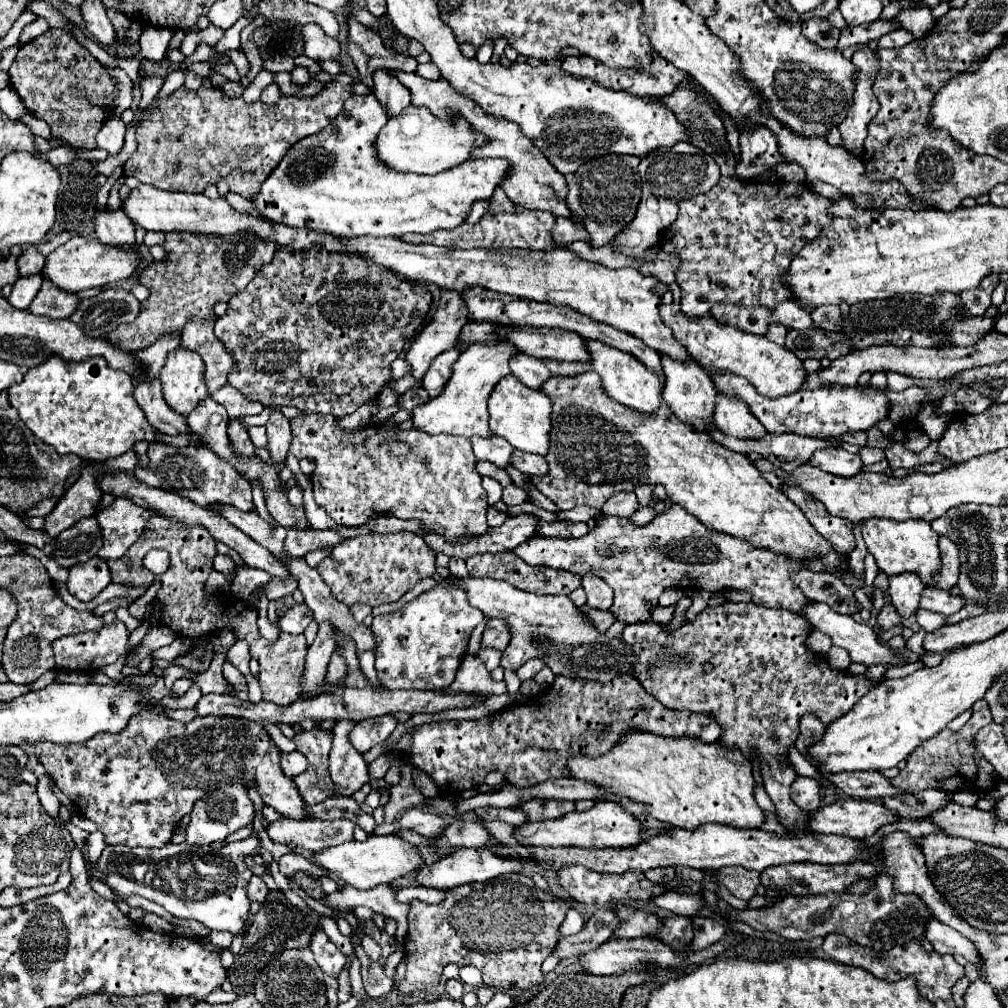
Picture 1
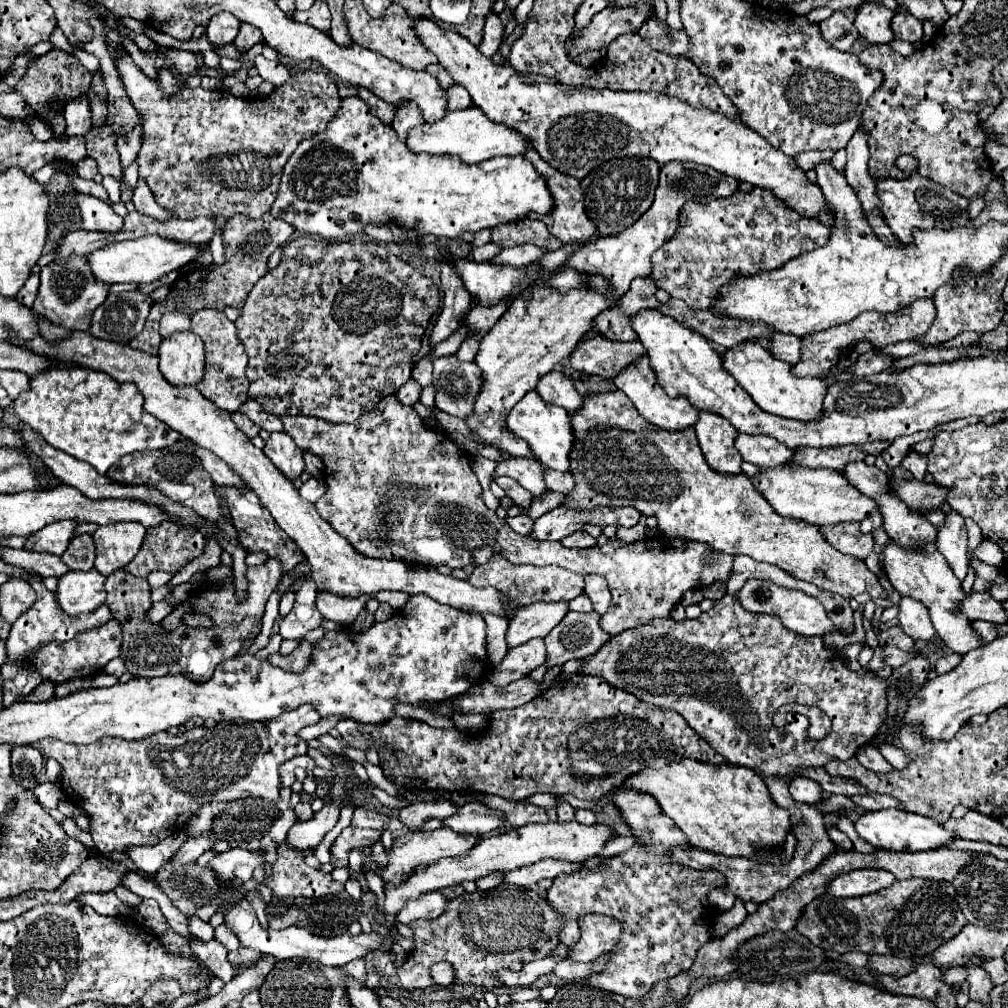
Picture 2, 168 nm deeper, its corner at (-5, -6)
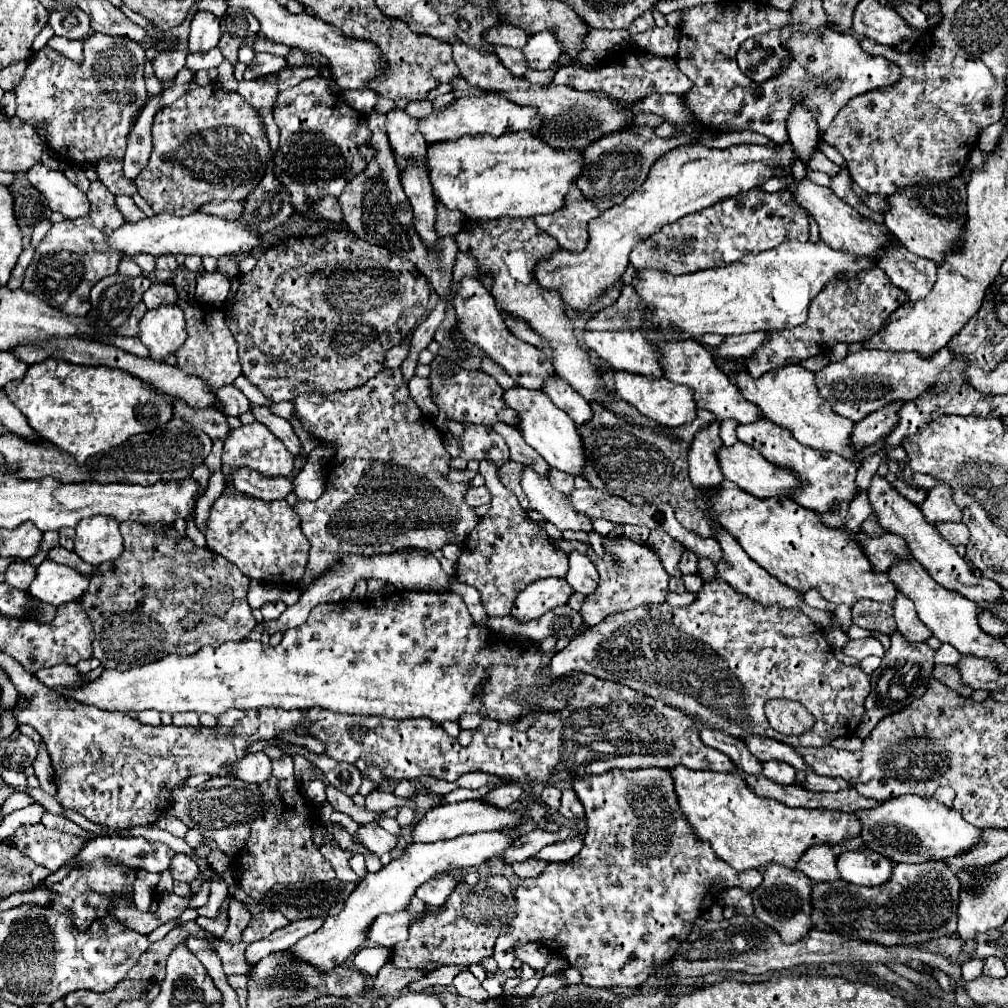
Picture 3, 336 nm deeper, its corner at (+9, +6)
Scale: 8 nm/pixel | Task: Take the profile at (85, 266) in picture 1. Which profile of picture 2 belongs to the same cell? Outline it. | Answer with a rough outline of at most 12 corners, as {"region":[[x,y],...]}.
{"region":[[155,235],[87,257],[103,283],[153,283],[197,261],[199,245]]}

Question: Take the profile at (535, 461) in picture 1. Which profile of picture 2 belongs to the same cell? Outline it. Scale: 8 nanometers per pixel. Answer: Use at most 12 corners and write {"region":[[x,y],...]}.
{"region":[[545,471],[551,491],[571,493],[575,481],[571,473]]}

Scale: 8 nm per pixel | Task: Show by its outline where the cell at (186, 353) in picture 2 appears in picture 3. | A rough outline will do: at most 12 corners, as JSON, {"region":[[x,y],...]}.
{"region":[[177,305],[147,311],[139,339],[153,361],[177,353],[187,339]]}

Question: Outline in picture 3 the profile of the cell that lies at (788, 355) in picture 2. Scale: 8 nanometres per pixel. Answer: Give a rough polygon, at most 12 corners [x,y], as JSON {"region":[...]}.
{"region":[[769,331],[731,335],[717,347],[729,361],[753,355]]}

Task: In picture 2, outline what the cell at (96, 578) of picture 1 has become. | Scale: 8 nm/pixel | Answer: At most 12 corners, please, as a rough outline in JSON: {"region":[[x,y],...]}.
{"region":[[99,571],[59,577],[57,603],[79,615],[105,603]]}

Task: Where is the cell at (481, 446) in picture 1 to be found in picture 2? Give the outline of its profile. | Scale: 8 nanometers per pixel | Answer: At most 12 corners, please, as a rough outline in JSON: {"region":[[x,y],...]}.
{"region":[[501,459],[495,477],[517,479],[533,497],[549,489],[543,465],[533,459]]}

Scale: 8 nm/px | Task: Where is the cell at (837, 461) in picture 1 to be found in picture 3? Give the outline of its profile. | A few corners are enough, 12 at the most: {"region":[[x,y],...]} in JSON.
{"region":[[885,477],[867,489],[887,533],[941,585],[967,599],[997,603],[1001,587],[929,527],[919,505]]}

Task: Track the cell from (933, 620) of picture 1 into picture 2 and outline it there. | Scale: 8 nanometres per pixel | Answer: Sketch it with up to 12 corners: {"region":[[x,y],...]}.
{"region":[[973,621],[975,629],[987,643],[997,639],[995,625]]}

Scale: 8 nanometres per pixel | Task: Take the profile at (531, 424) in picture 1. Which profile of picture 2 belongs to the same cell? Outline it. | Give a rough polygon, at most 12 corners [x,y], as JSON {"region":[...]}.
{"region":[[529,391],[509,413],[541,465],[571,471],[573,431],[563,407]]}

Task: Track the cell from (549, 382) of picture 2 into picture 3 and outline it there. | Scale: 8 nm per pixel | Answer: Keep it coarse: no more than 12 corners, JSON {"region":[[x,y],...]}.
{"region":[[559,375],[541,391],[577,425],[591,419],[589,403]]}

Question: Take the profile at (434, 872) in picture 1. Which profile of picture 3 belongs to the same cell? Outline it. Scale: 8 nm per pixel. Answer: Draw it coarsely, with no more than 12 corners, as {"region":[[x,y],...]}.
{"region":[[583,837],[557,841],[533,857],[569,861],[581,851]]}

